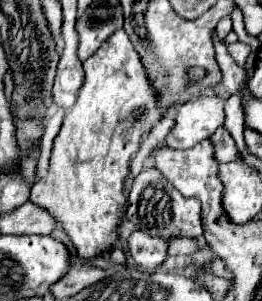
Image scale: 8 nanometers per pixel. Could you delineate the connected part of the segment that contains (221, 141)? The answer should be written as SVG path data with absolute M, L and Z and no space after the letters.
M218 128L218 130L210 136L210 142L214 144L214 156L216 156L218 162L232 162L232 160L238 158L234 140L232 140L232 136L228 134L226 128Z

